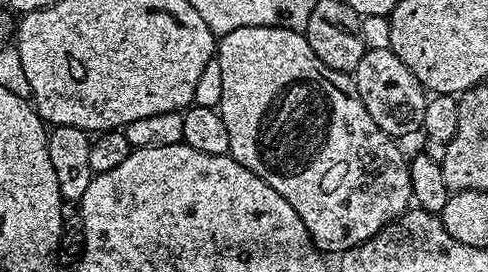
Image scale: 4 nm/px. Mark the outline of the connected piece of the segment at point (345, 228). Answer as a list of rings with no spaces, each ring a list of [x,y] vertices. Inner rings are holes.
[[[250,26],[249,28],[237,28],[233,32],[222,35],[217,42],[217,66],[219,62],[219,102],[217,109],[221,120],[225,120],[225,128],[229,131],[229,148],[231,157],[241,163],[249,172],[253,172],[273,192],[285,196],[289,200],[289,208],[301,216],[301,224],[309,232],[313,244],[324,255],[338,256],[343,251],[361,244],[372,238],[383,226],[388,226],[412,205],[411,196],[411,167],[408,159],[403,159],[399,151],[400,143],[390,134],[381,132],[377,124],[373,124],[373,116],[365,112],[365,104],[361,104],[361,96],[357,96],[355,80],[351,74],[342,74],[317,60],[317,52],[309,48],[309,40],[306,33],[298,30],[286,30],[284,26]]]

